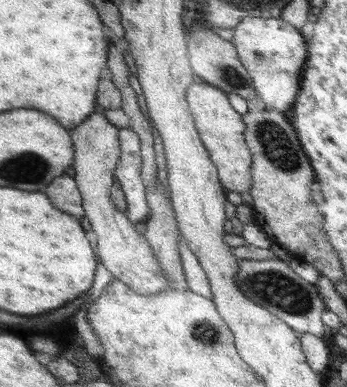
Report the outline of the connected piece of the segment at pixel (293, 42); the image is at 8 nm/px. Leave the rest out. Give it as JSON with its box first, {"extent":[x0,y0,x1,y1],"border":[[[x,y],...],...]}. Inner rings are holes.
{"extent":[233,16,308,115],"border":[[[249,16],[240,21],[233,34],[233,44],[242,64],[251,73],[256,94],[265,109],[290,115],[302,90],[301,79],[308,61],[308,44],[300,29],[282,18]]]}

